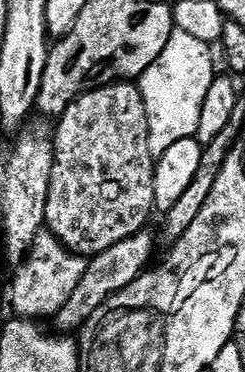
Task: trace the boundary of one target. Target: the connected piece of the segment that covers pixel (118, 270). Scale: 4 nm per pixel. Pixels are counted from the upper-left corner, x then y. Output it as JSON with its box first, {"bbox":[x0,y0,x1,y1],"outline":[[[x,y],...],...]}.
{"bbox":[53,230,155,334],"outline":[[[144,230],[135,236],[125,238],[125,242],[117,242],[117,246],[109,246],[109,250],[99,253],[88,263],[77,290],[73,290],[69,302],[65,302],[65,306],[61,306],[61,310],[53,317],[53,323],[59,327],[56,329],[60,333],[71,334],[71,331],[74,333],[82,329],[84,320],[93,315],[110,296],[125,290],[125,286],[129,286],[137,277],[148,271],[152,263],[151,255],[155,252],[155,240],[149,233],[150,231]]]}

